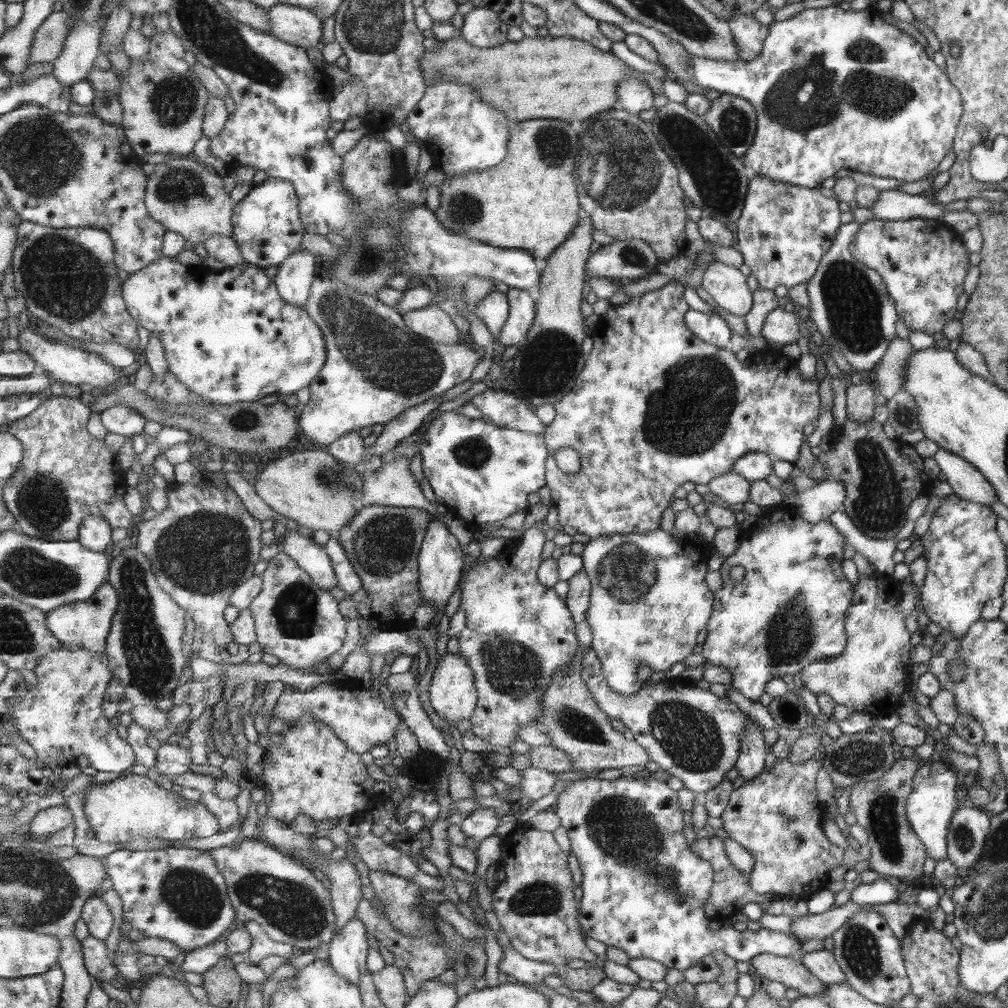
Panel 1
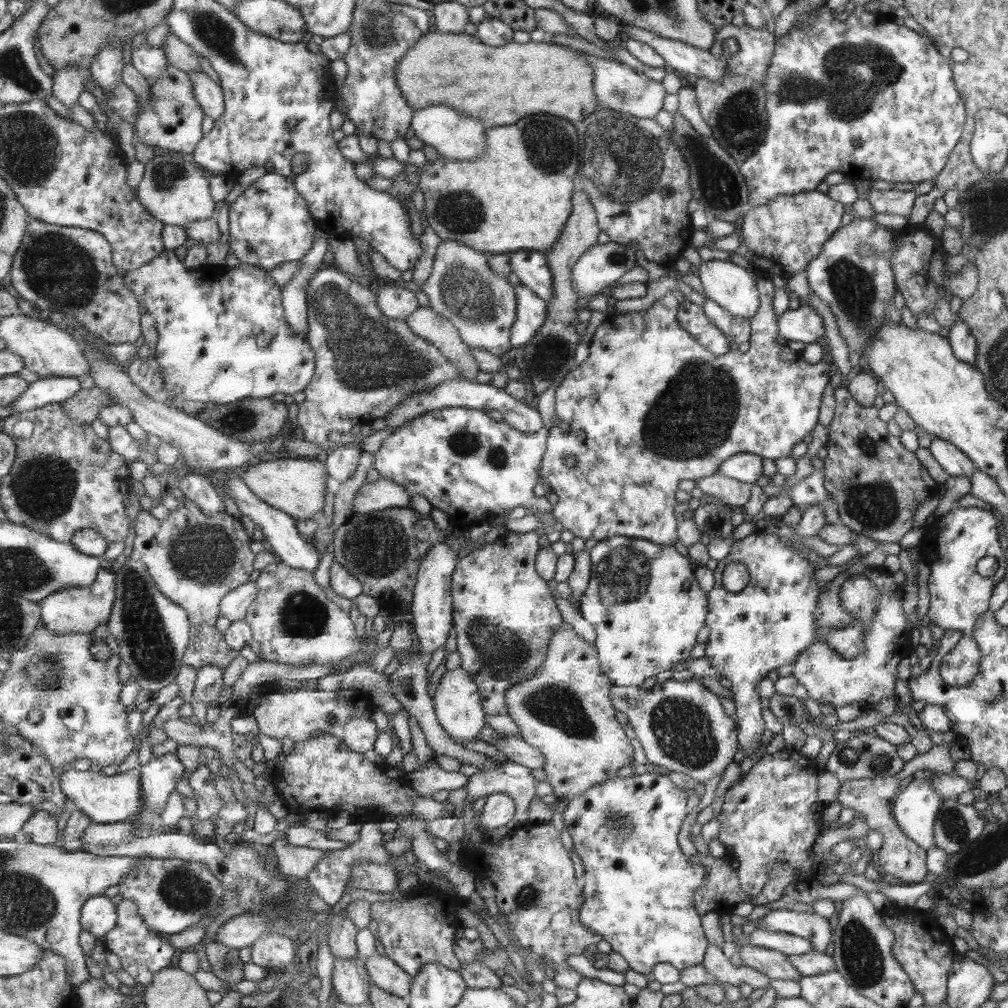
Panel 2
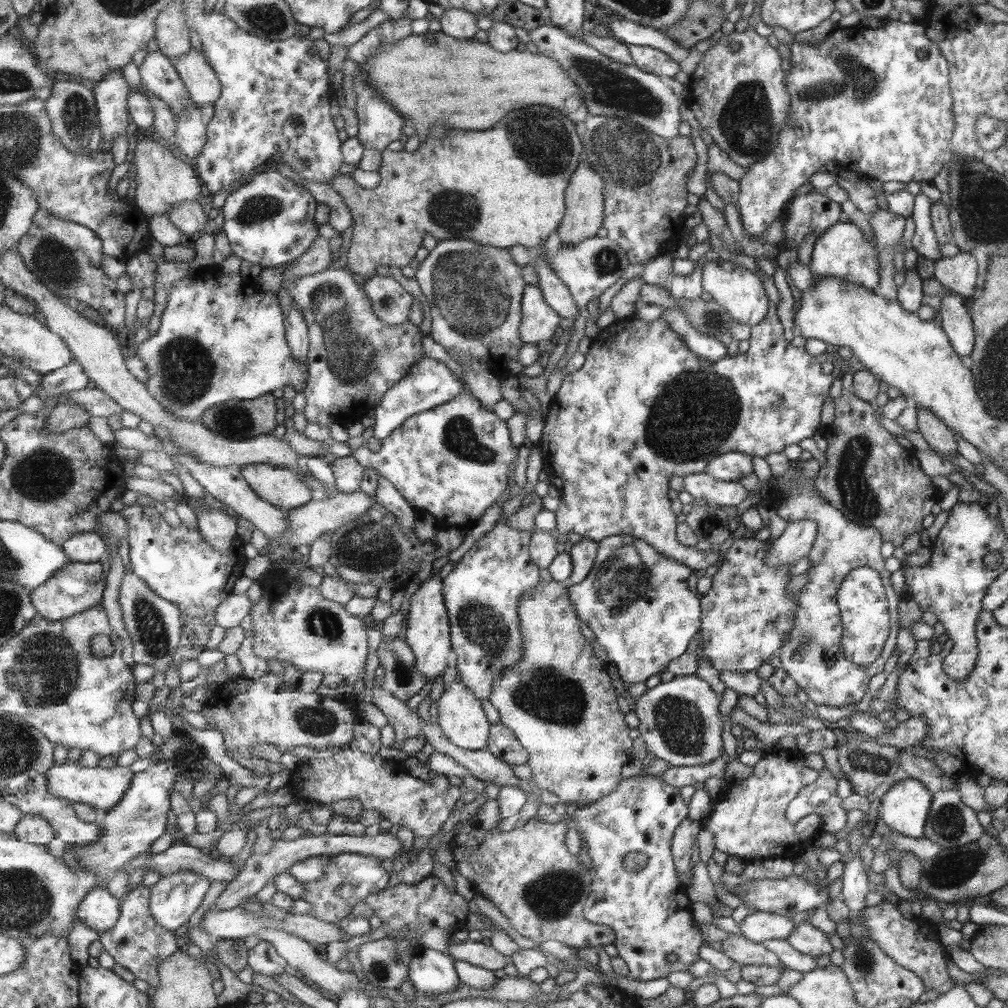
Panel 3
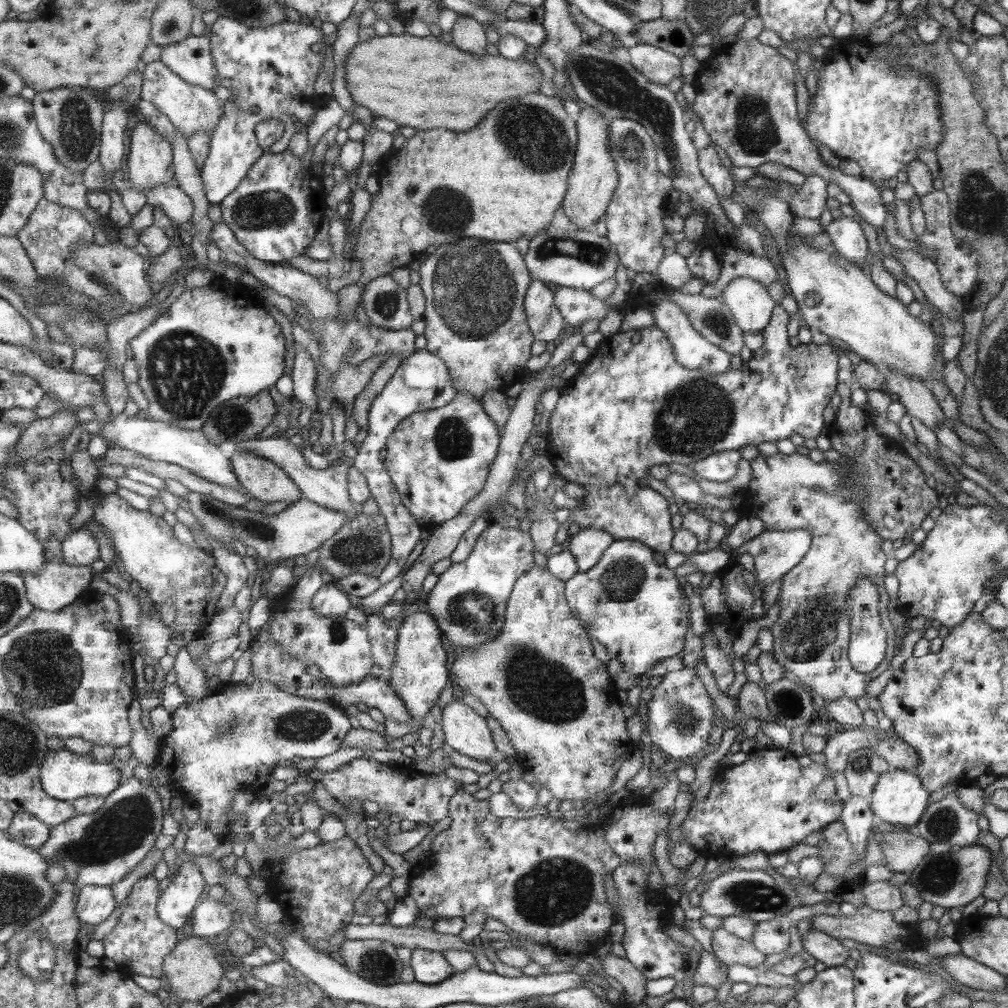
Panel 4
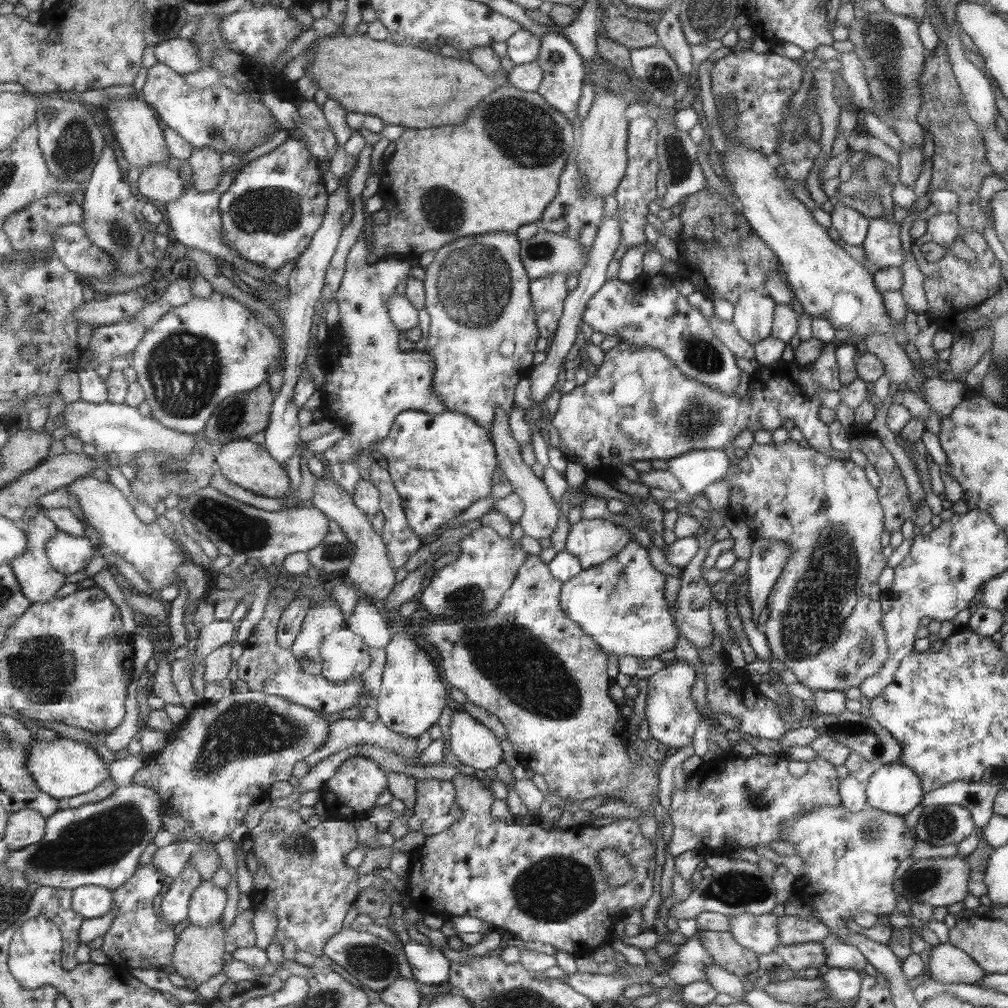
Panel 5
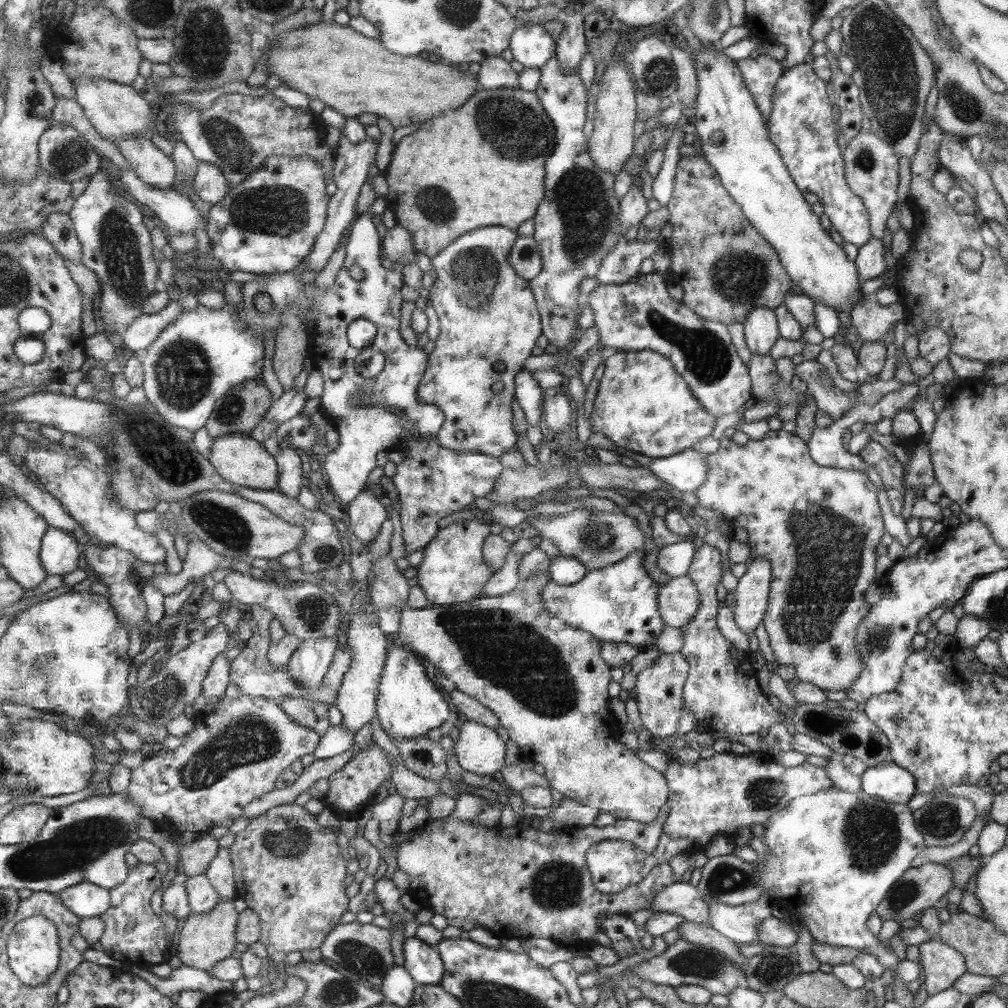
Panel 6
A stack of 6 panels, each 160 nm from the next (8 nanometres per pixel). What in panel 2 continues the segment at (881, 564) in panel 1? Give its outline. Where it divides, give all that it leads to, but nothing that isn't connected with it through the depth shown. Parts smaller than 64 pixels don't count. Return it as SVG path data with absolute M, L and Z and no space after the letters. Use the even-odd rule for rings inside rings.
M815 469L807 478L797 482L793 487L779 487L767 484L762 488L763 495L769 500L769 498L779 496L779 494L787 494L789 502L798 509L819 505L823 510L825 523L827 525L834 524L839 521L837 507L835 507L835 502L830 499L830 495L825 488L823 488L823 477L824 472Z

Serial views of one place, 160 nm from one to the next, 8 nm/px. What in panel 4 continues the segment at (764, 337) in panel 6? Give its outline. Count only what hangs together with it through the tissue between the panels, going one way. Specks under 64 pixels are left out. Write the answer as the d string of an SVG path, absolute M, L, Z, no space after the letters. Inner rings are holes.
M749 277L730 280L719 299L727 305L735 324L744 334L757 336L768 326L777 305L765 286Z

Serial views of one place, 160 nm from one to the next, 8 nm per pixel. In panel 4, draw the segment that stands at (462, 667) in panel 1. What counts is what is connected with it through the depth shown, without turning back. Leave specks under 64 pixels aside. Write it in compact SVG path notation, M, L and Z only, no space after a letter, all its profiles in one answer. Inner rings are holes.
M454 694L453 700L447 704L443 709L443 732L445 734L445 741L448 746L466 754L475 760L490 760L492 755L496 752L495 741L492 739L491 729L488 725L488 720L479 716L471 706L464 704L461 698Z

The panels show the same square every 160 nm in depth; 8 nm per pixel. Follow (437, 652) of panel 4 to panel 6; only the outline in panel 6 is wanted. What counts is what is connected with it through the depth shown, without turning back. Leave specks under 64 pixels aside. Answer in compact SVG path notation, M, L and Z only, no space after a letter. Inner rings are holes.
M391 646L377 703L377 718L389 736L394 740L425 737L433 728L439 728L445 722L453 720L452 707L445 698L445 692L427 677L423 659L405 646Z

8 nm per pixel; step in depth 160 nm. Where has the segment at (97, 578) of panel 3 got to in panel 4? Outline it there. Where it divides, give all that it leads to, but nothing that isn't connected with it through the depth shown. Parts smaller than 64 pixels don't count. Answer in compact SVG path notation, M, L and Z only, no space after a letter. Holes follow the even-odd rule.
M51 536L49 542L45 543L45 568L41 572L25 572L22 574L26 582L28 599L34 604L35 608L48 611L58 611L61 607L74 603L81 595L85 594L93 580L93 570L90 567L75 567L65 563L63 548L57 536Z

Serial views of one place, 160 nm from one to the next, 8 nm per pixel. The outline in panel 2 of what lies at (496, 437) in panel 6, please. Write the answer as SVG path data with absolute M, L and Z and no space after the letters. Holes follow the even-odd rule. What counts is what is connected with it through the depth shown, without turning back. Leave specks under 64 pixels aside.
M456 240L441 241L437 247L432 272L422 289L428 296L429 306L435 312L450 320L455 328L458 328L465 344L468 344L471 348L485 349L489 354L498 357L509 350L509 328L512 328L512 324L516 320L515 287L509 284L507 277L495 275L491 271L487 256Z

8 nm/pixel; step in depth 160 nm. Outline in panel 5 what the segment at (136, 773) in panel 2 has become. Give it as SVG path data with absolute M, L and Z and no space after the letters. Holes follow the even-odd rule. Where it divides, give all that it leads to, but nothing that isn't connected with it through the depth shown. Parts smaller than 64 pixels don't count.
M39 735L29 751L28 771L37 782L39 789L57 800L70 799L85 792L91 792L103 780L111 778L108 764L105 764L99 754L86 741L75 741L57 738L54 741L44 741Z

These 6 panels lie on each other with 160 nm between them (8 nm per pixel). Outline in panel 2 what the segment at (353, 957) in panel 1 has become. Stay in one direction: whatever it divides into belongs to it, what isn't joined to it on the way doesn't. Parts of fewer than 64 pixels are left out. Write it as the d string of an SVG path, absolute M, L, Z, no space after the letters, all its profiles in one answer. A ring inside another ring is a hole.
M359 954L351 960L338 956L334 956L334 958L333 992L341 997L343 1003L347 1003L351 1007L369 1004L373 983L365 960Z

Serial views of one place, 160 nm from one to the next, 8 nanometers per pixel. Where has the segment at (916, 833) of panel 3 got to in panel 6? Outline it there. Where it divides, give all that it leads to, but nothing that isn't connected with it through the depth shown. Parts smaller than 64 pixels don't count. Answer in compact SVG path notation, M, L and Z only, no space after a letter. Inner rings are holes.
M892 760L867 767L860 778L860 790L880 803L906 804L916 794L915 778Z

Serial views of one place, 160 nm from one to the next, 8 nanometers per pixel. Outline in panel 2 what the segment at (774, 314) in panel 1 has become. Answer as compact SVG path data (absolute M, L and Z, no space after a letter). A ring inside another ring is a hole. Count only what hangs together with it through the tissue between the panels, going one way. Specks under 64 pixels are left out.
M809 305L789 310L788 313L778 316L777 320L781 336L785 336L787 342L794 340L811 344L824 336L823 320Z

